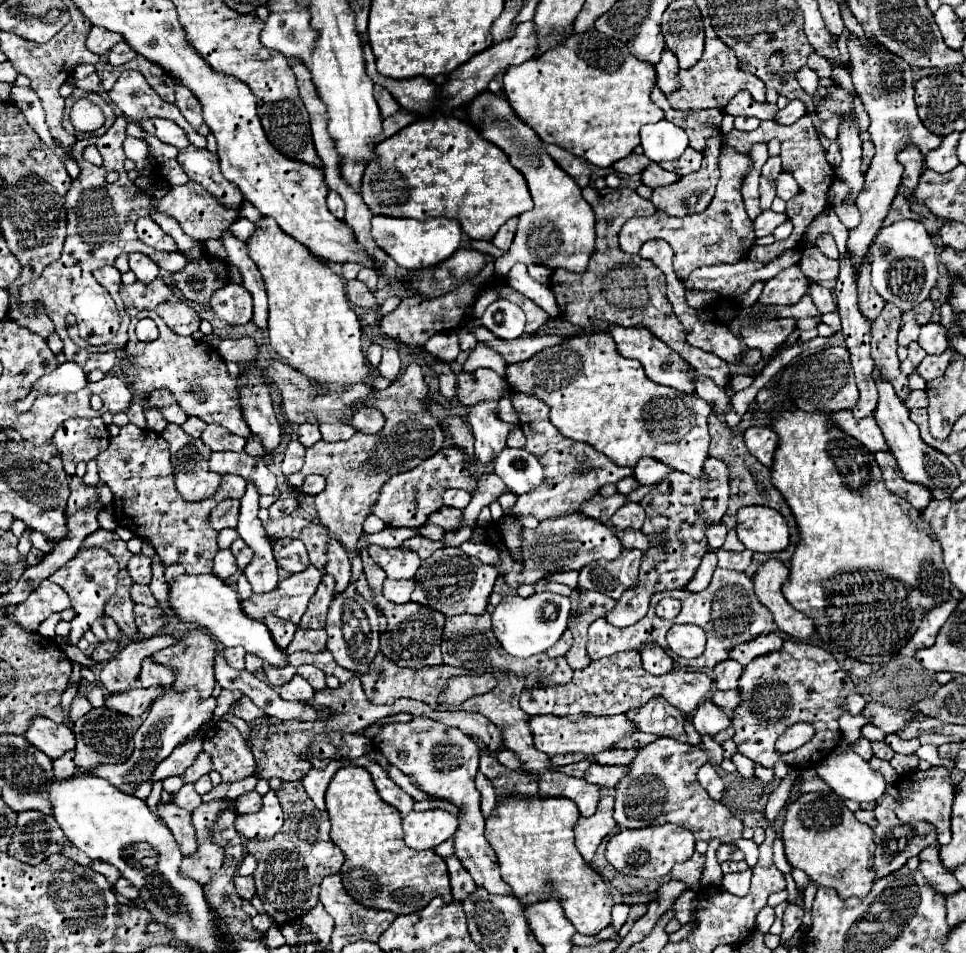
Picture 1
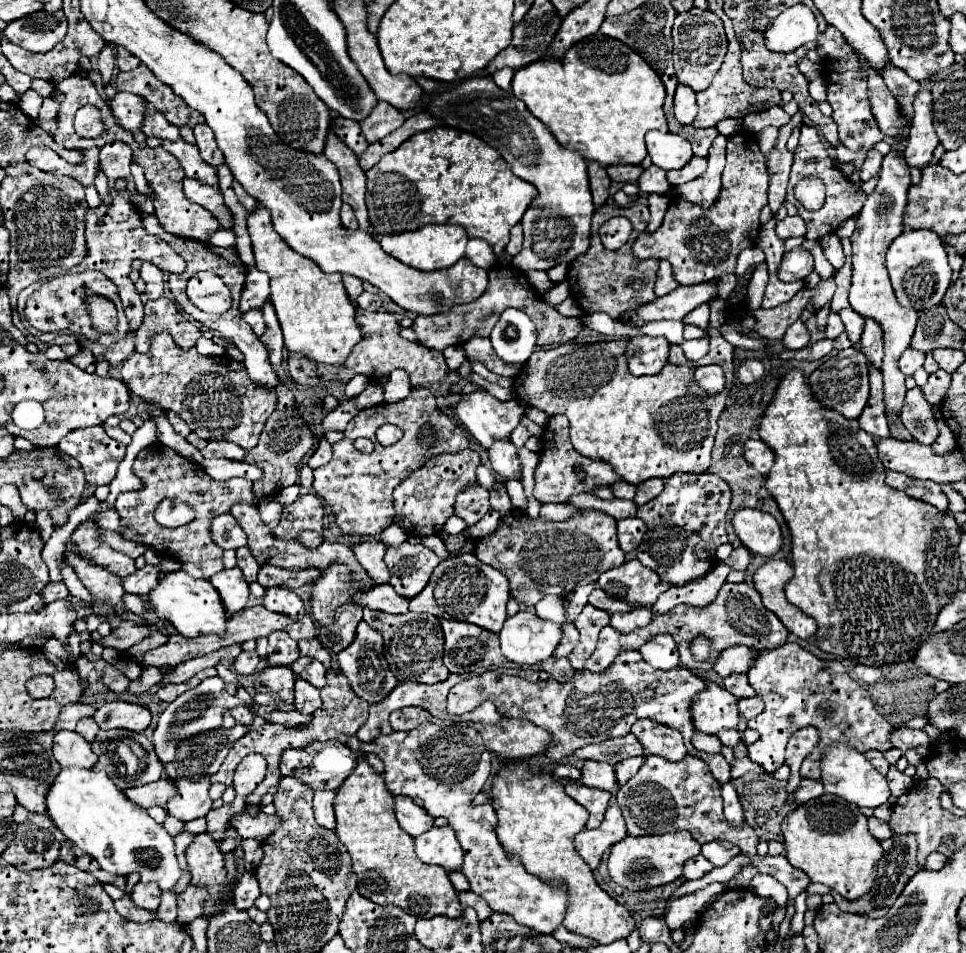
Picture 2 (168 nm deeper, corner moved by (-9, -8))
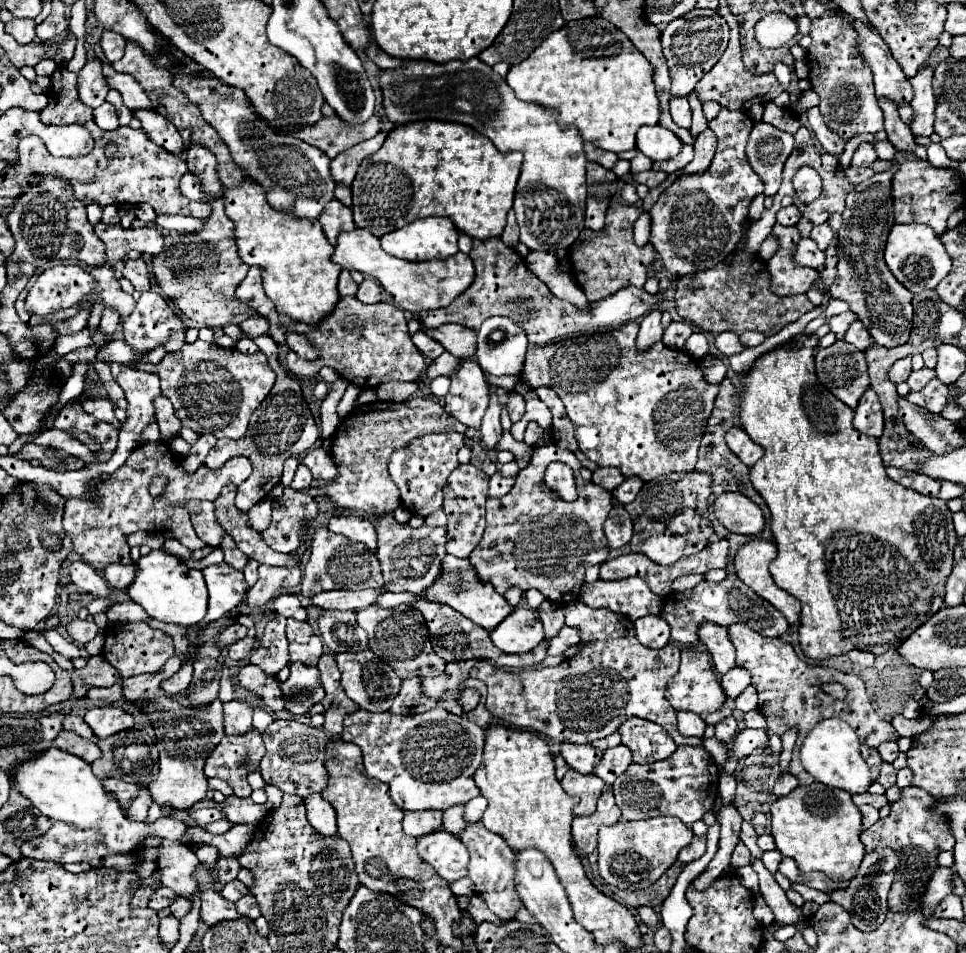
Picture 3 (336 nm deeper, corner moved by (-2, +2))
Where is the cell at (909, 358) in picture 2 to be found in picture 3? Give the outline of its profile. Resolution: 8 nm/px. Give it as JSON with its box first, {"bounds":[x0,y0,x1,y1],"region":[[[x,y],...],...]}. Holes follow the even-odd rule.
{"bounds":[888,358,912,384],"region":[[[902,358],[902,360],[894,362],[894,366],[892,366],[890,372],[888,372],[888,378],[890,378],[890,382],[900,384],[900,382],[904,382],[904,380],[910,376],[910,372],[912,372],[910,358]]]}

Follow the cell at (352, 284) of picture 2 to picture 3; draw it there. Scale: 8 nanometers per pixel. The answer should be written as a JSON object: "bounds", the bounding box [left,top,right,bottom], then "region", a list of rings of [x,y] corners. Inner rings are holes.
{"bounds":[338,270,358,296],"region":[[[342,270],[340,282],[338,282],[340,296],[356,296],[356,290],[358,290],[358,284],[350,278],[350,272],[348,270]]]}

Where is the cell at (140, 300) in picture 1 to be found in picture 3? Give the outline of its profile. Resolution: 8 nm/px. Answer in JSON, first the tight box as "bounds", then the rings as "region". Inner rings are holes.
{"bounds":[124,292,184,352],"region":[[[144,292],[138,300],[136,300],[136,308],[134,312],[124,318],[124,338],[130,344],[132,350],[136,352],[148,352],[154,348],[164,348],[166,352],[174,352],[180,350],[184,344],[184,322],[174,314],[174,310],[168,306],[168,302],[156,294],[156,292]]]}

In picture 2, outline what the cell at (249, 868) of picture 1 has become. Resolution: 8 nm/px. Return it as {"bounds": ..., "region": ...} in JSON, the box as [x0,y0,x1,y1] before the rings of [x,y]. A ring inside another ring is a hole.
{"bounds":[241,840,263,872],"region":[[[243,840],[243,842],[241,842],[241,848],[243,848],[243,852],[245,852],[245,868],[247,868],[249,872],[255,872],[257,866],[261,864],[261,858],[263,858],[261,842]]]}

